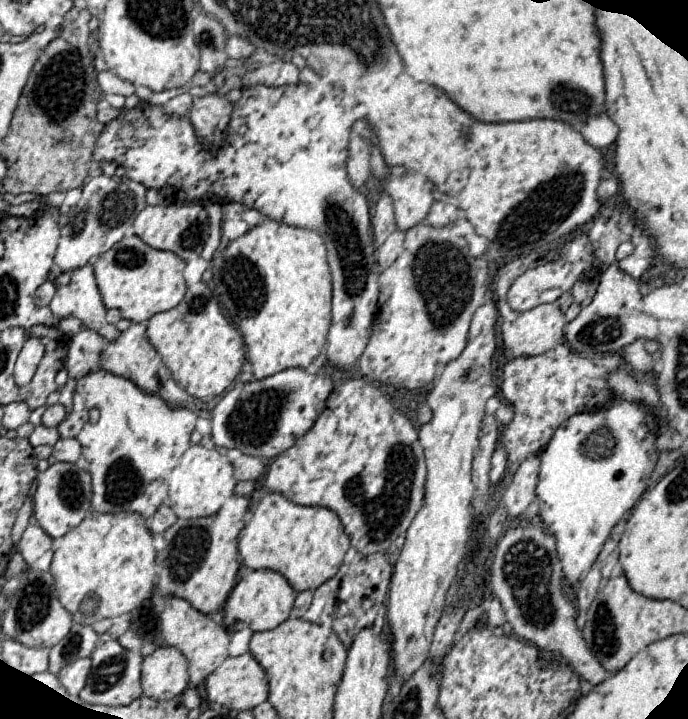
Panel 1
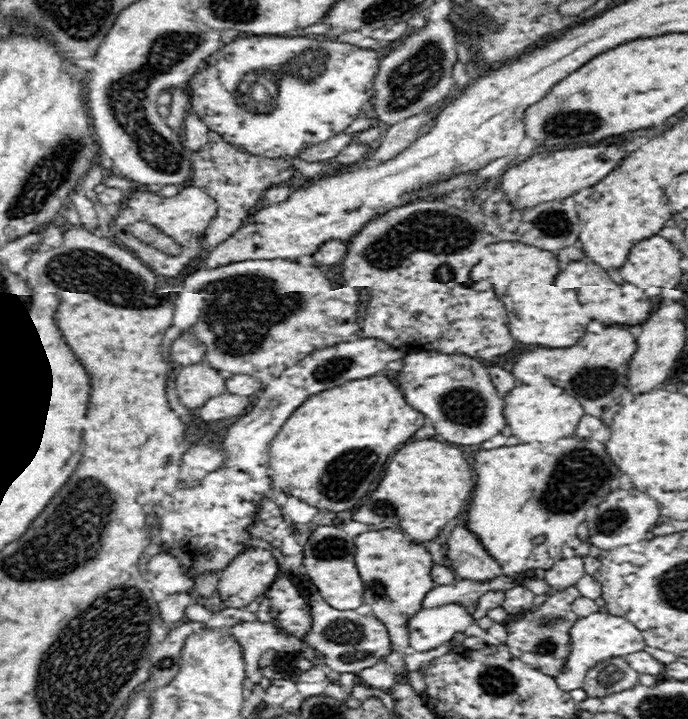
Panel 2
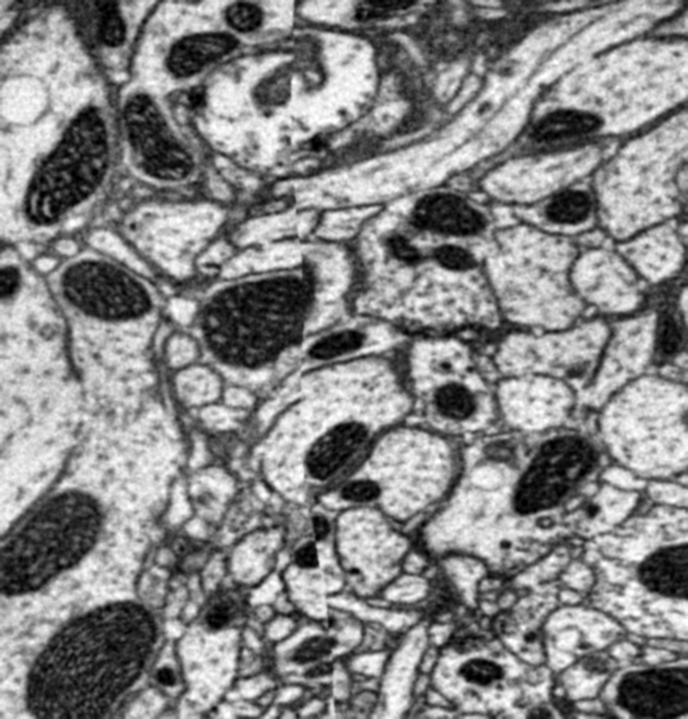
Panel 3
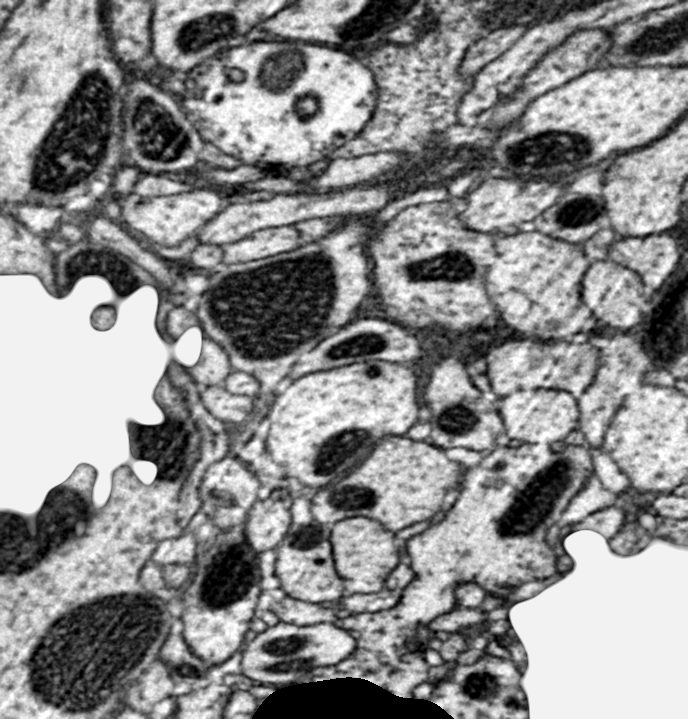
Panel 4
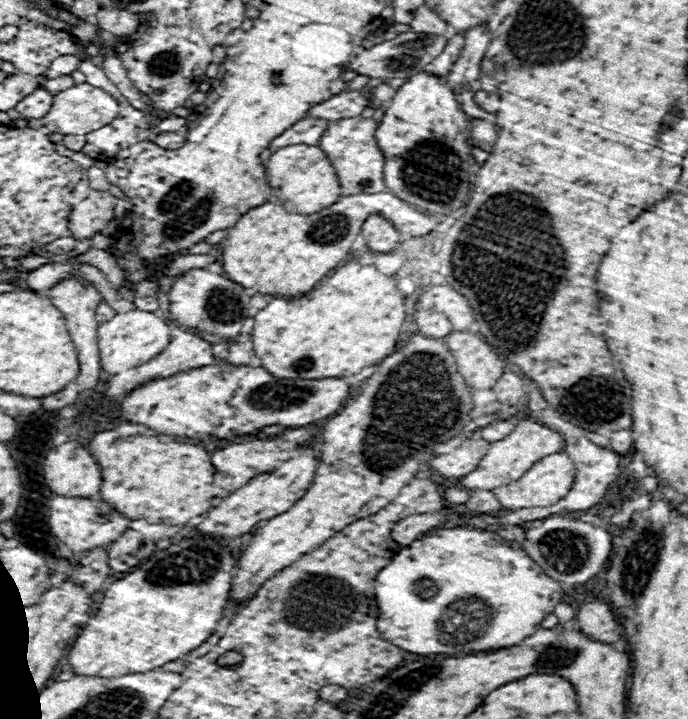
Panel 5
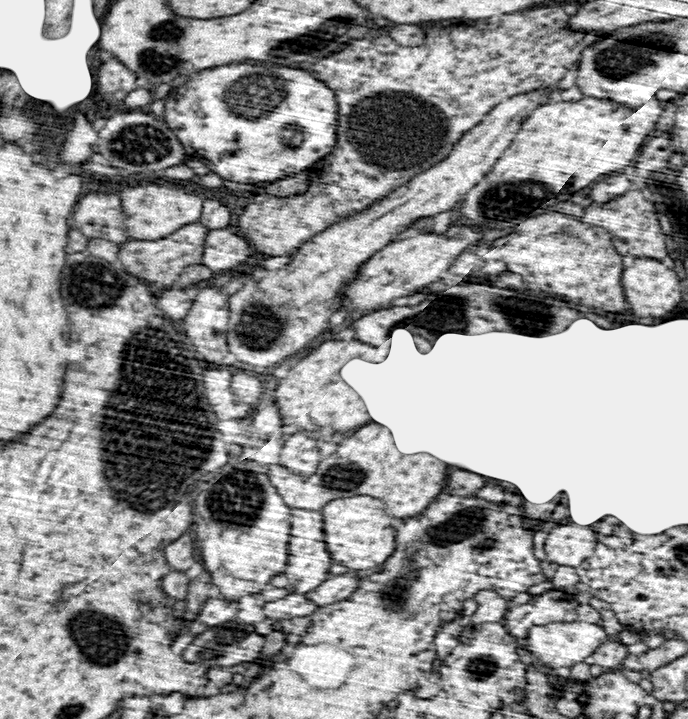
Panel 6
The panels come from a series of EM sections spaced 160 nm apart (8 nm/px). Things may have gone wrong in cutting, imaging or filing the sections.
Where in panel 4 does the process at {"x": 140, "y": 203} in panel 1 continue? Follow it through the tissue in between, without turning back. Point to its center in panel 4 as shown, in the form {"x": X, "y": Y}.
{"x": 282, "y": 654}

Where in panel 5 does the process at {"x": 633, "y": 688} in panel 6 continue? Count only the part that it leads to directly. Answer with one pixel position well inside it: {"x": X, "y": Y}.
{"x": 40, "y": 39}

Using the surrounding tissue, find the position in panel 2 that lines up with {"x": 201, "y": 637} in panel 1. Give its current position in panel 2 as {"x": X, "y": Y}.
{"x": 666, "y": 323}

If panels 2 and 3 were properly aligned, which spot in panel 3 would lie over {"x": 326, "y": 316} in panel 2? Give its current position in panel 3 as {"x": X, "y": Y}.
{"x": 313, "y": 304}

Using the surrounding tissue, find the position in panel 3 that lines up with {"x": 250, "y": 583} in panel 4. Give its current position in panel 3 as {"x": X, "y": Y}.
{"x": 251, "y": 595}

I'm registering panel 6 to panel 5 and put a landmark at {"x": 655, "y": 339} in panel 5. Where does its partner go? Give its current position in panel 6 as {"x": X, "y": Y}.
{"x": 25, "y": 337}

